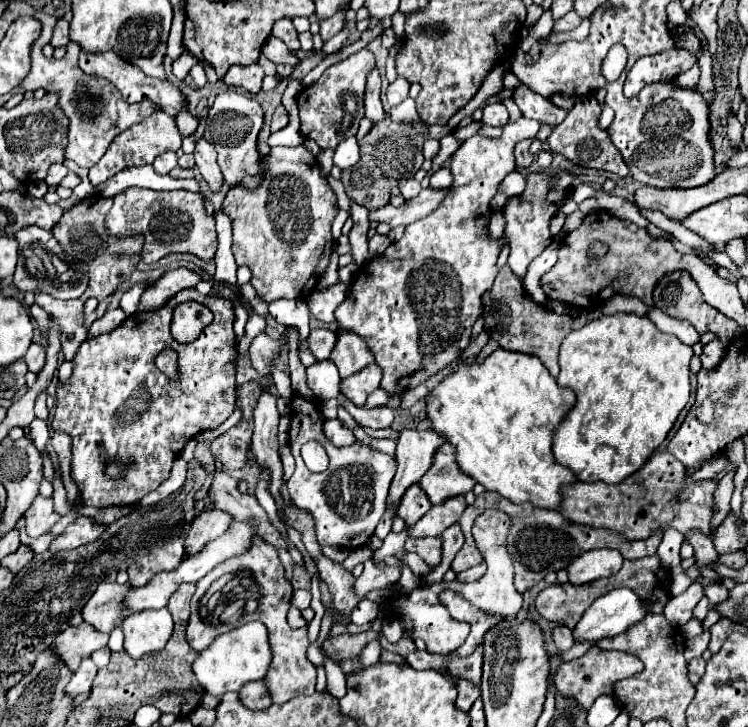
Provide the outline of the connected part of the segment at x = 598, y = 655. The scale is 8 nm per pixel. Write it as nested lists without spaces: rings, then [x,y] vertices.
[[[591,646],[581,658],[571,660],[571,662],[563,662],[557,672],[555,672],[555,686],[559,690],[561,696],[573,700],[581,710],[589,710],[595,702],[595,698],[607,694],[613,696],[613,686],[615,682],[635,676],[643,670],[643,662],[627,652],[607,652],[601,650],[597,646]]]

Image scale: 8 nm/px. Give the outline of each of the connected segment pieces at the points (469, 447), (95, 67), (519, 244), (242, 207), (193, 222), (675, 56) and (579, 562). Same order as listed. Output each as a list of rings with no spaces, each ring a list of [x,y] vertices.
[[[497,348],[483,362],[459,362],[455,372],[445,376],[425,400],[425,416],[431,420],[431,428],[455,446],[459,468],[481,482],[487,490],[499,492],[511,502],[531,502],[553,510],[561,502],[559,488],[577,480],[569,468],[555,464],[551,452],[553,428],[575,406],[575,394],[573,390],[561,388],[539,358]]]
[[[81,54],[81,70],[91,76],[101,76],[101,78],[107,78],[109,82],[113,82],[127,102],[141,102],[141,98],[151,100],[153,104],[157,104],[159,110],[167,112],[171,118],[175,118],[185,108],[185,96],[171,80],[151,78],[151,76],[143,74],[143,70],[139,70],[137,66],[131,66],[123,60],[119,60],[117,54]]]
[[[541,172],[541,174],[527,174],[527,190],[521,196],[513,196],[507,200],[503,216],[507,220],[505,234],[509,238],[511,246],[511,256],[509,256],[509,266],[517,278],[525,278],[529,264],[551,244],[551,234],[549,234],[549,220],[553,214],[563,206],[563,202],[571,194],[571,180],[573,176],[569,172],[559,172],[559,180],[553,176]]]
[[[305,144],[293,148],[275,146],[263,158],[263,164],[263,182],[257,188],[249,190],[243,186],[233,186],[227,192],[227,200],[223,202],[223,212],[227,212],[233,220],[233,256],[237,260],[237,266],[251,268],[251,286],[257,290],[257,296],[263,298],[267,304],[279,298],[305,300],[315,288],[319,274],[327,268],[333,250],[331,222],[339,212],[337,196],[329,186],[327,178],[323,178],[317,158],[307,150]]]
[[[127,188],[127,190],[119,192],[113,198],[113,208],[109,210],[109,214],[105,218],[105,228],[115,238],[127,238],[127,236],[143,234],[145,242],[143,242],[143,250],[141,250],[141,260],[145,264],[155,264],[163,256],[175,254],[175,252],[179,252],[179,254],[193,254],[193,256],[201,258],[203,262],[211,262],[215,258],[215,250],[217,250],[215,220],[213,220],[213,216],[205,214],[203,196],[201,194],[193,194],[189,190],[155,192],[155,190],[145,190],[145,188]]]
[[[671,48],[667,52],[639,58],[633,68],[627,74],[625,80],[625,96],[633,98],[637,96],[647,84],[669,80],[679,76],[681,72],[689,70],[693,64],[697,64],[697,56],[683,48]]]
[[[603,548],[603,550],[589,550],[581,554],[565,570],[569,574],[571,584],[587,584],[597,578],[617,574],[621,564],[623,564],[623,556],[617,550]]]

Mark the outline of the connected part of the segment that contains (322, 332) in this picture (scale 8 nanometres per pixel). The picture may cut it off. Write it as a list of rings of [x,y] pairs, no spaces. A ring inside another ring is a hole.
[[[325,328],[311,330],[311,334],[307,338],[307,346],[309,346],[309,352],[315,356],[315,360],[327,360],[329,358],[329,354],[335,346],[335,338],[337,338],[337,334],[331,330],[325,330]]]

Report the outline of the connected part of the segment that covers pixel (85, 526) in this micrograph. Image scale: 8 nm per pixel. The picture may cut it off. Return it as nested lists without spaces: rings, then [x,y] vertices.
[[[79,516],[79,518],[75,518],[75,520],[63,530],[63,534],[59,534],[59,536],[51,542],[49,550],[51,550],[51,552],[73,550],[73,548],[77,548],[77,546],[83,546],[83,544],[87,544],[87,542],[99,538],[105,528],[107,528],[107,526],[97,526],[91,518]]]

